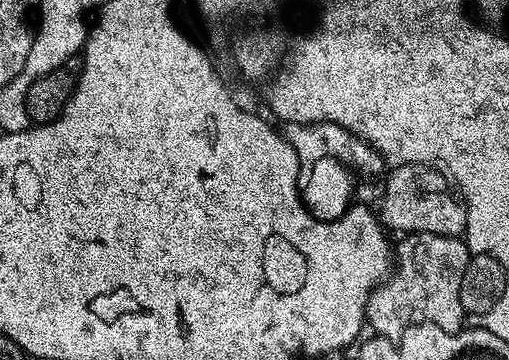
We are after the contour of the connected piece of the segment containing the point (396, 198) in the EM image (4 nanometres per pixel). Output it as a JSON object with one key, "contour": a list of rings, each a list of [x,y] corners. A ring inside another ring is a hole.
{"contour":[[[424,163],[397,165],[390,170],[391,174],[390,172],[386,174],[388,177],[383,185],[383,202],[380,203],[379,209],[377,208],[377,216],[388,230],[396,229],[396,234],[399,235],[436,233],[457,238],[462,238],[466,234],[466,204],[453,192],[448,178],[442,172],[439,174],[438,171],[440,172],[438,168]]]}

